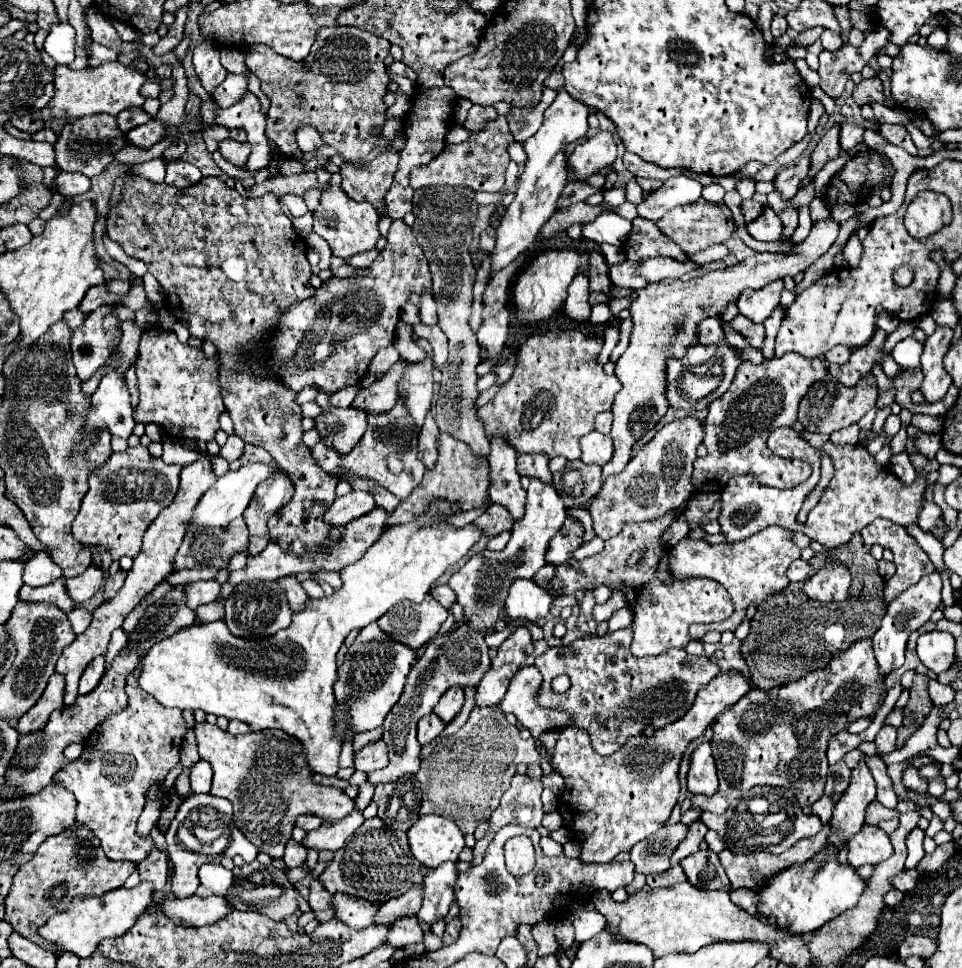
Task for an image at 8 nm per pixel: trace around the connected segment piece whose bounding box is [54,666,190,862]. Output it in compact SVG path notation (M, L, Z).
M138 666L126 680L126 694L128 694L128 706L118 712L108 716L108 720L104 720L86 740L84 740L84 750L82 756L70 764L66 764L56 776L54 780L66 784L66 788L70 788L70 792L74 792L76 796L76 820L84 826L88 826L100 840L104 854L110 860L130 860L130 862L138 862L142 860L142 856L146 856L146 852L150 852L150 848L154 848L150 838L140 838L136 836L136 820L144 810L146 804L146 788L154 782L154 780L164 780L168 770L178 764L178 752L180 752L180 744L184 734L190 730L190 726L184 722L182 718L182 710L178 708L164 708L160 706L150 694L146 694L140 686L138 686L138 676L142 672L142 666Z

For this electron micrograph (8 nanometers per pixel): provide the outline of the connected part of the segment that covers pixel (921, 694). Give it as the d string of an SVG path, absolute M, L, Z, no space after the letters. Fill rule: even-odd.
M916 674L910 686L910 700L904 706L904 722L898 728L896 746L904 746L904 742L924 724L924 718L930 714L932 700L928 696L928 676Z

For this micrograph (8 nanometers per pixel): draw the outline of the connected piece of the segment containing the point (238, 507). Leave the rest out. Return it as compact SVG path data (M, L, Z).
M246 464L238 472L226 472L222 478L216 480L216 484L202 496L202 500L196 504L194 514L190 518L190 526L226 526L234 518L242 516L246 510L246 504L250 502L250 496L254 496L254 488L266 480L266 476L272 476L274 468L268 464Z

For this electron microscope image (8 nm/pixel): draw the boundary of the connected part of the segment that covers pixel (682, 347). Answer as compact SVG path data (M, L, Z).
M822 220L812 226L808 238L794 246L790 254L752 254L736 266L708 272L700 278L682 282L682 280L660 280L650 282L646 288L638 290L638 298L630 306L630 318L634 322L630 346L616 362L616 378L622 382L622 390L616 394L612 414L612 438L614 438L614 456L602 468L602 478L618 474L630 460L632 446L648 430L652 430L660 418L670 408L666 400L666 364L670 358L682 358L690 346L698 344L698 324L710 316L720 316L728 304L736 302L738 296L750 288L758 290L766 284L804 272L814 260L818 260L836 240L838 222Z

